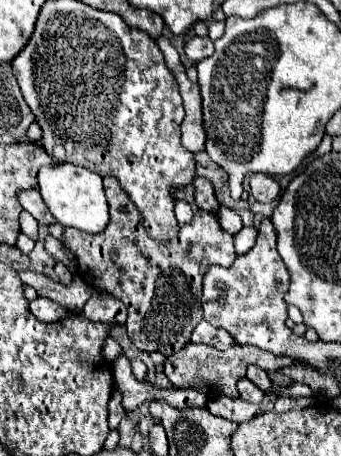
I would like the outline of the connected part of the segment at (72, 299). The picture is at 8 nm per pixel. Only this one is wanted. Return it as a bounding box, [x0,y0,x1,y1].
[22,271,90,311]

